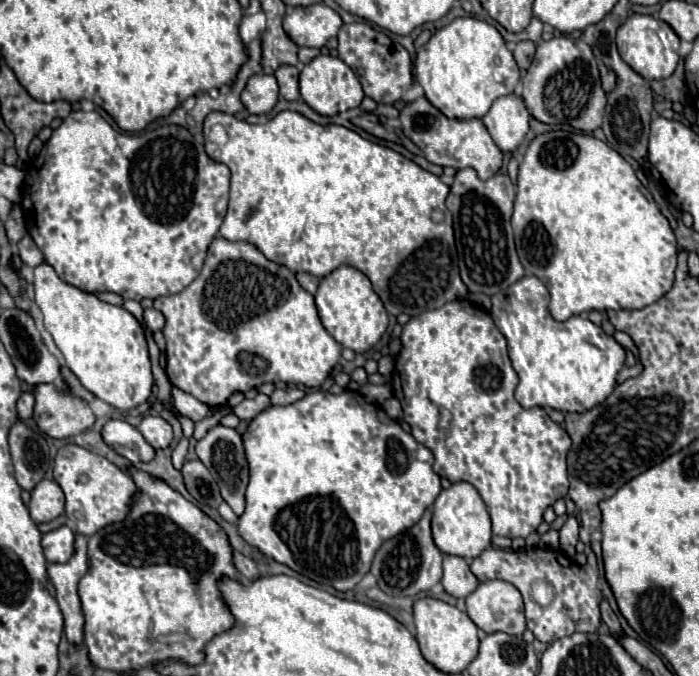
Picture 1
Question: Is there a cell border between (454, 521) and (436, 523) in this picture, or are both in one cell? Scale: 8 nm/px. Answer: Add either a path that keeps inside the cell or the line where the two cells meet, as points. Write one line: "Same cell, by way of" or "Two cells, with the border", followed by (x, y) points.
Same cell, by way of (444, 513)

